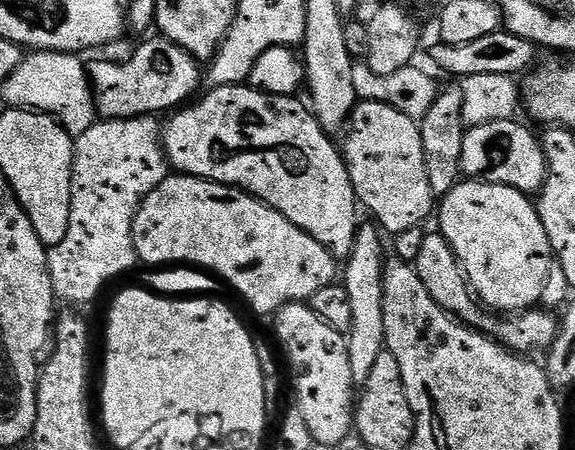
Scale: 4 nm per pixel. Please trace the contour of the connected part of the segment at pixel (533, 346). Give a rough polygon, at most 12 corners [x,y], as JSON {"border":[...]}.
{"border":[[440,233],[424,235],[412,266],[448,314],[515,353],[549,348],[549,310],[483,310]]}

